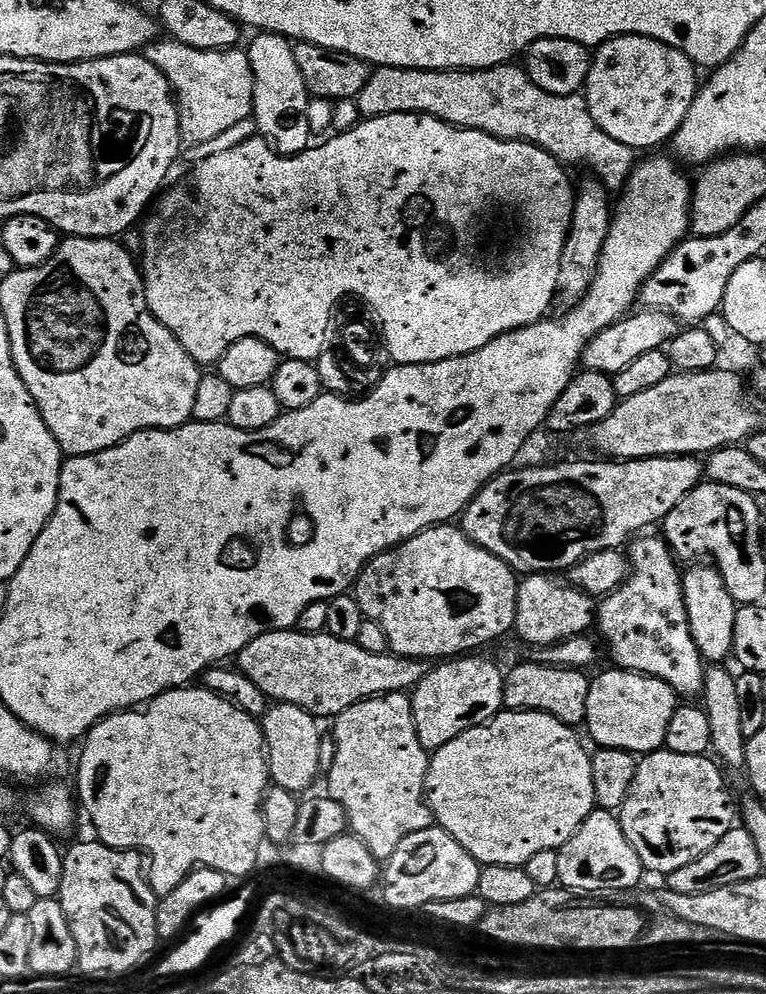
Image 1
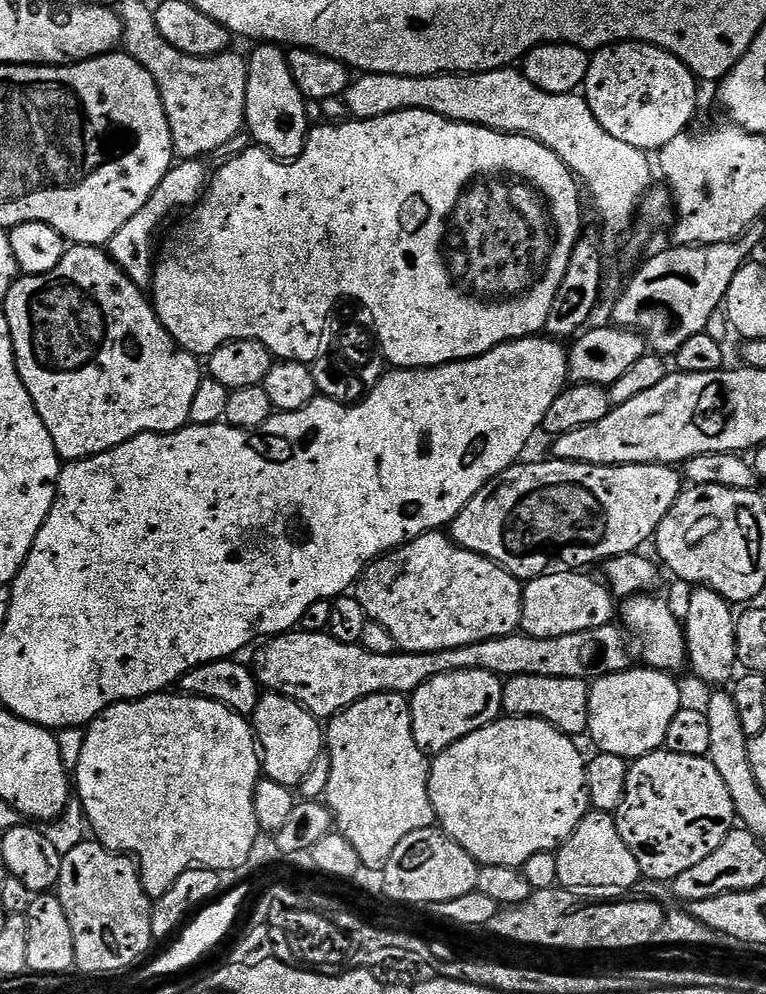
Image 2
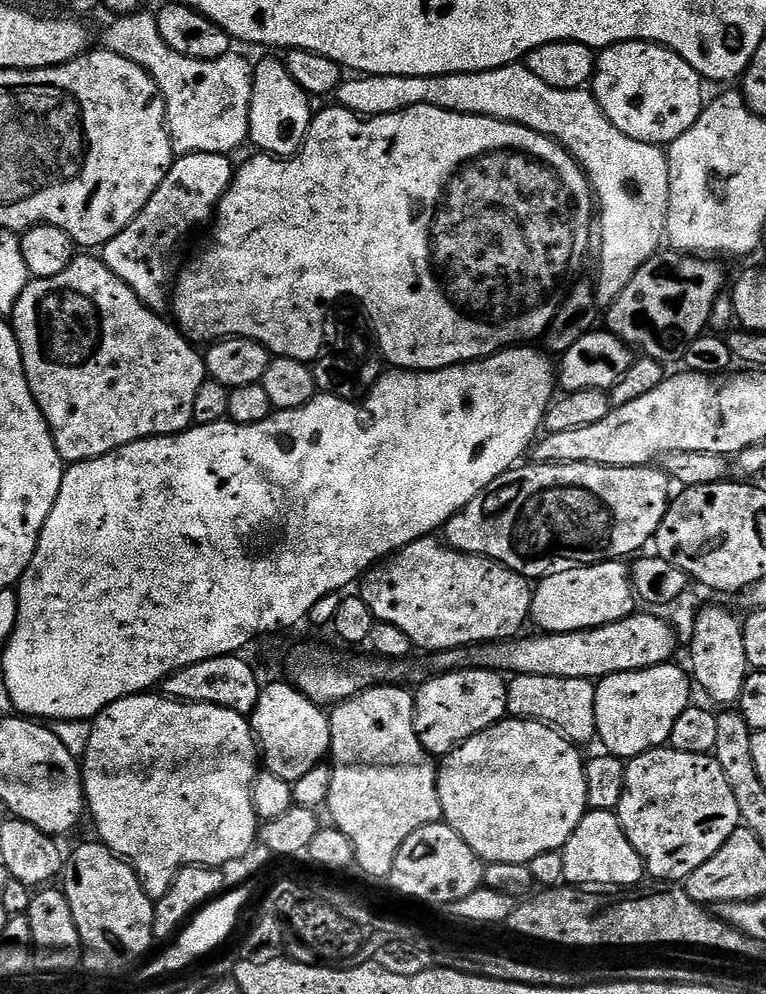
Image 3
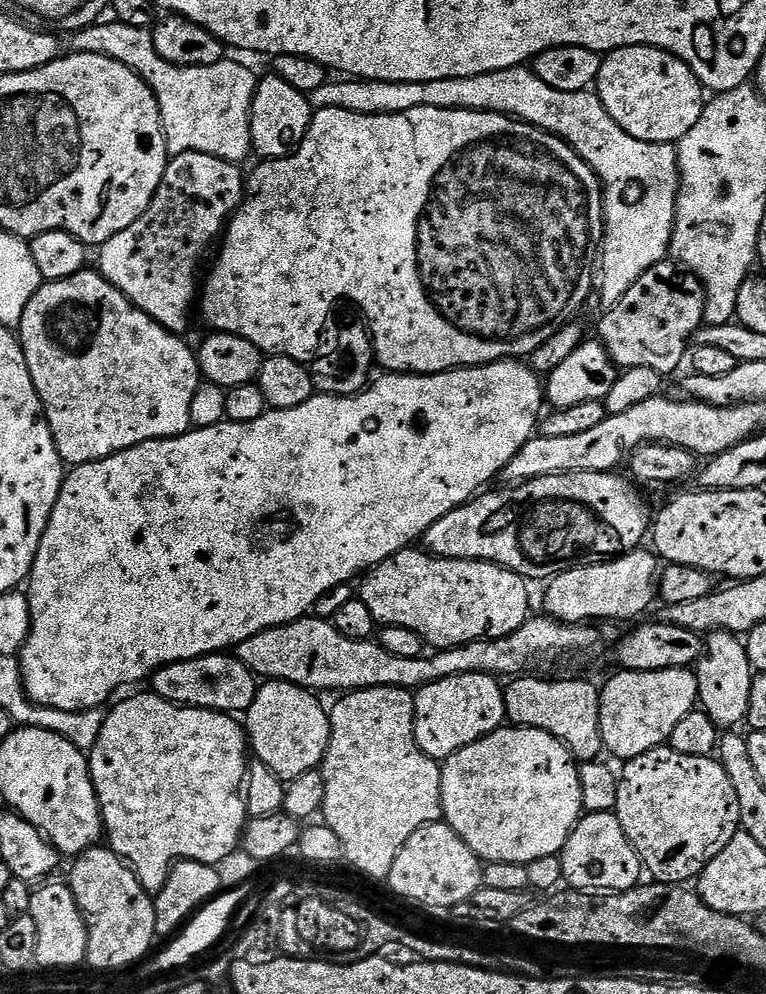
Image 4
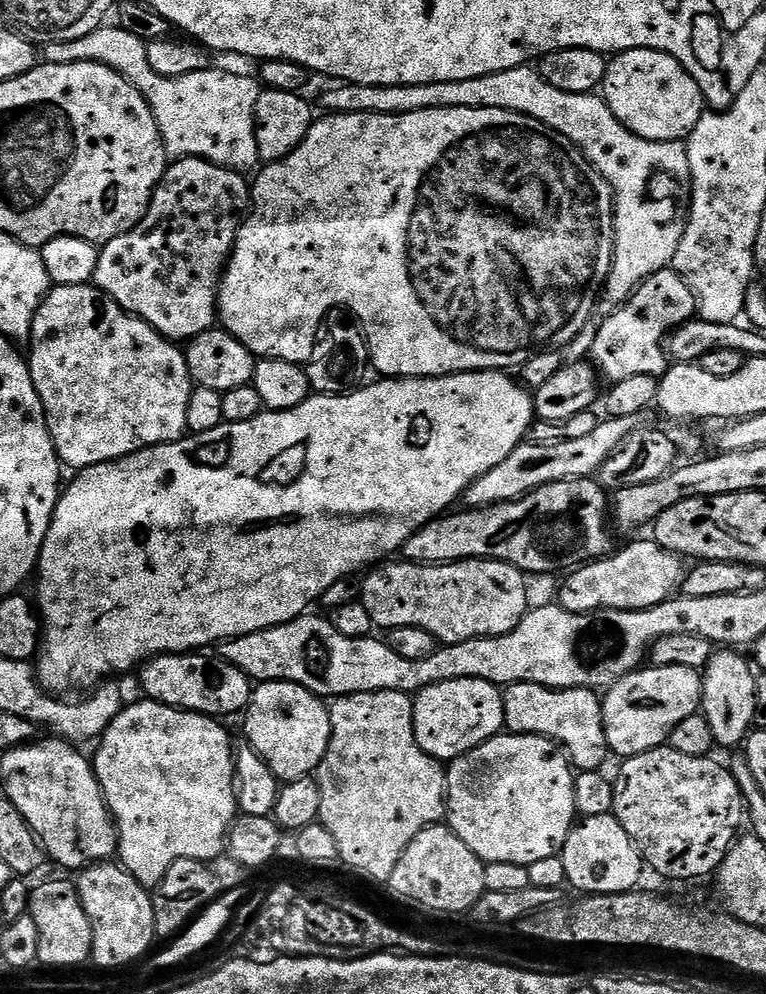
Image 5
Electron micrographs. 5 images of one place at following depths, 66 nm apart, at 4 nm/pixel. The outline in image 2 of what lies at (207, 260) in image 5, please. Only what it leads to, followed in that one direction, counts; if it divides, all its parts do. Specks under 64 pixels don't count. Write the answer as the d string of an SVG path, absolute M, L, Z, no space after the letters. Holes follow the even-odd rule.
M184 158L173 163L166 178L162 178L162 182L158 182L158 190L154 190L154 194L150 194L146 206L142 206L142 210L138 210L138 214L134 214L134 218L130 218L130 222L126 222L126 226L122 226L122 230L118 230L118 234L114 234L114 238L107 244L106 251L112 261L139 288L147 289L151 285L154 261L158 256L156 231L163 226L164 219L174 215L179 208L188 210L200 203L200 198L204 195L204 189L208 187L210 179L209 169L204 169L204 163L205 161L200 158Z

